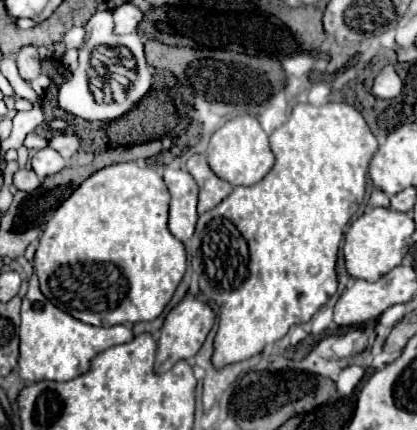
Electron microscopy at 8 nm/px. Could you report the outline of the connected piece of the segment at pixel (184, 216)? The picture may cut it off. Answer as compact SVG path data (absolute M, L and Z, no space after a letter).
M165 170L163 176L169 192L169 230L181 242L193 236L197 224L197 184L187 170Z

